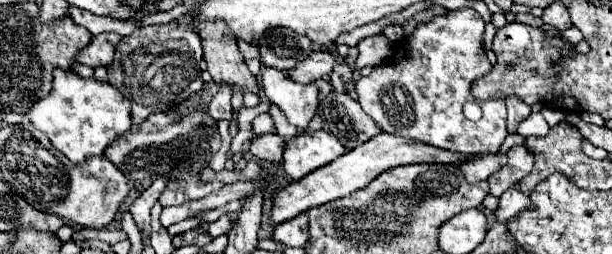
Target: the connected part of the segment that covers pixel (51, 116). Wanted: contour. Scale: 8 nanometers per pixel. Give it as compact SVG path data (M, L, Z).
M62 69L54 71L52 93L36 101L28 117L34 127L44 131L52 145L76 165L86 163L90 157L102 157L108 145L132 127L130 101L126 101L112 85L96 79L84 79Z

